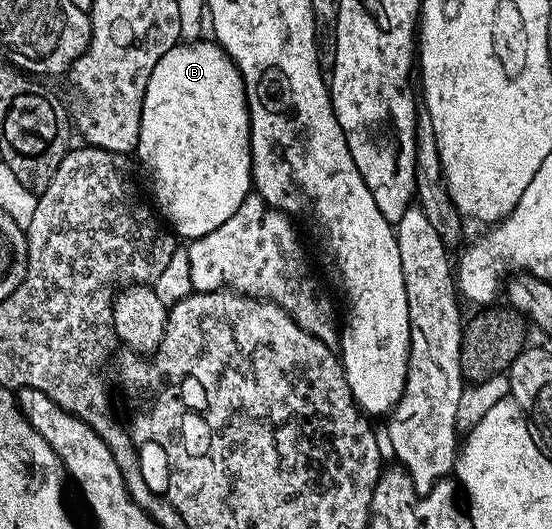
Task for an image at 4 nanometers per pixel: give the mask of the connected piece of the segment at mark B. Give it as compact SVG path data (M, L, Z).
M199 39L174 45L172 51L168 51L168 55L164 55L164 59L160 59L160 63L156 63L156 67L152 67L152 79L148 79L148 87L144 91L144 107L140 115L140 139L138 140L136 157L142 160L143 167L150 172L150 177L154 180L155 202L153 201L153 204L156 206L157 212L164 218L165 224L179 238L186 237L187 242L208 235L208 231L216 231L216 227L220 227L220 223L226 222L227 219L232 219L232 215L236 215L240 203L244 203L244 199L251 196L250 112L246 102L246 88L242 82L240 71L234 65L234 60L213 40Z

